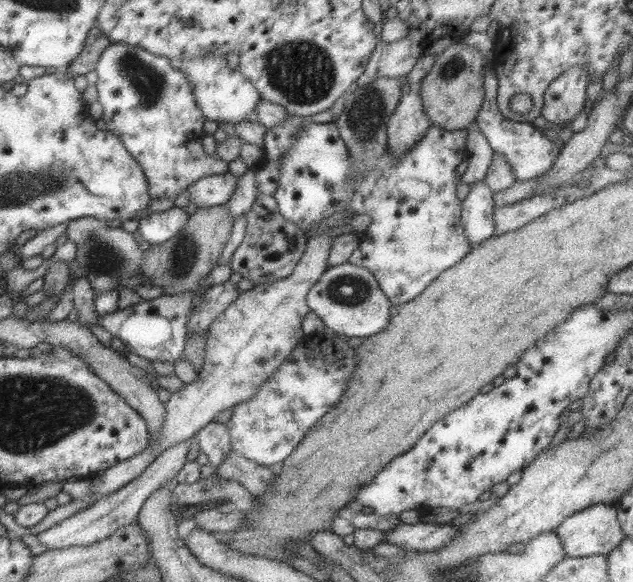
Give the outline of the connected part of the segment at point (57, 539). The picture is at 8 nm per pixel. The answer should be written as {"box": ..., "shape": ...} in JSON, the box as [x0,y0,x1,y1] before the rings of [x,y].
{"box":[36,440,187,550],"shape":[[[187,440],[163,449],[135,480],[125,483],[123,487],[115,489],[113,493],[109,493],[105,497],[97,498],[92,505],[75,512],[59,523],[38,533],[36,538],[39,541],[39,545],[47,550],[56,550],[71,546],[87,546],[103,538],[107,538],[107,536],[111,535],[119,527],[135,524],[137,513],[139,513],[139,509],[145,499],[155,489],[159,489],[161,483],[166,483],[169,479],[176,478],[179,474],[179,471],[183,468],[183,464],[186,462],[187,451]]]}

